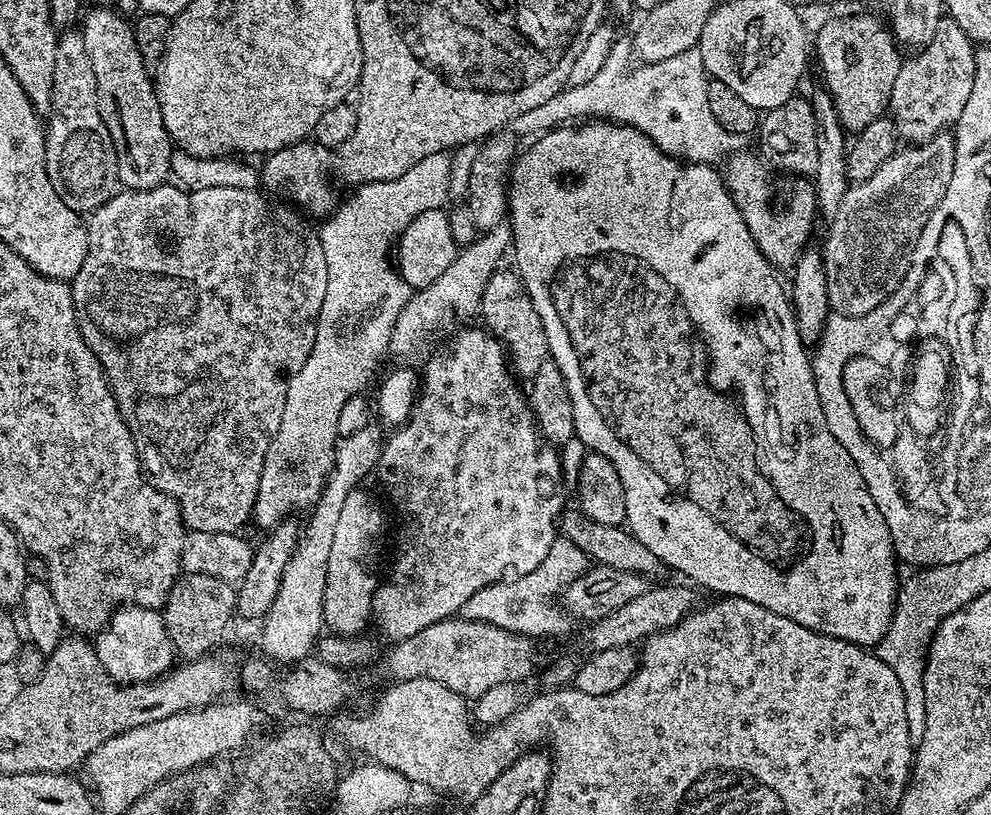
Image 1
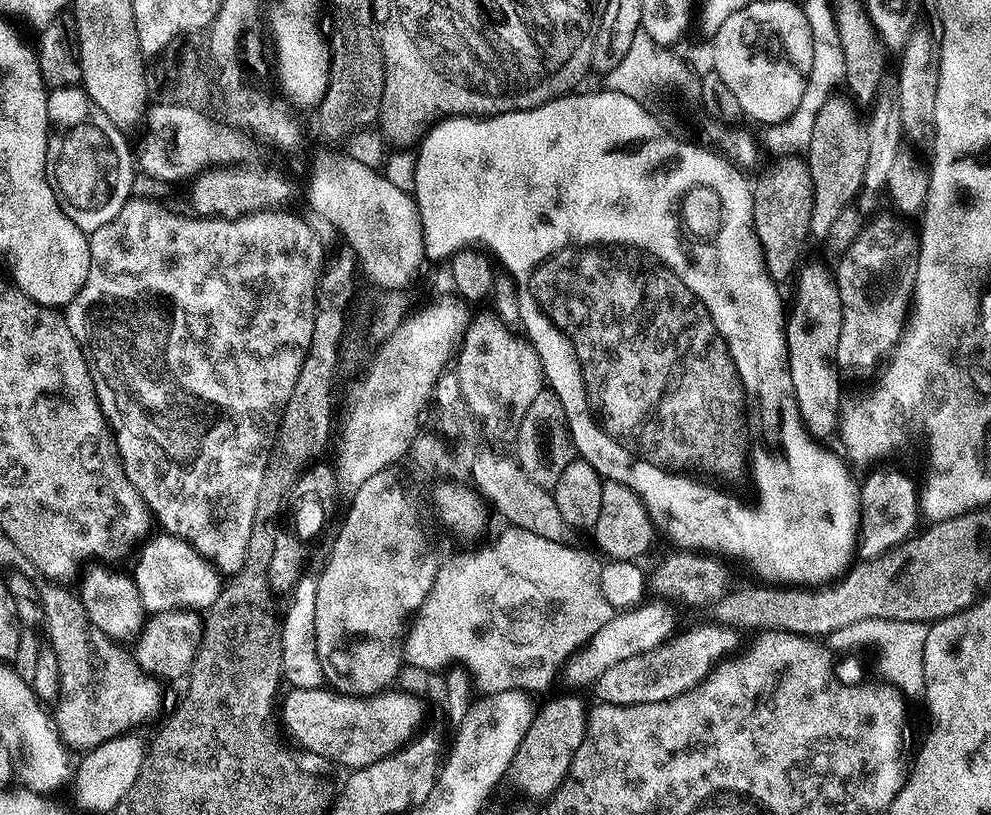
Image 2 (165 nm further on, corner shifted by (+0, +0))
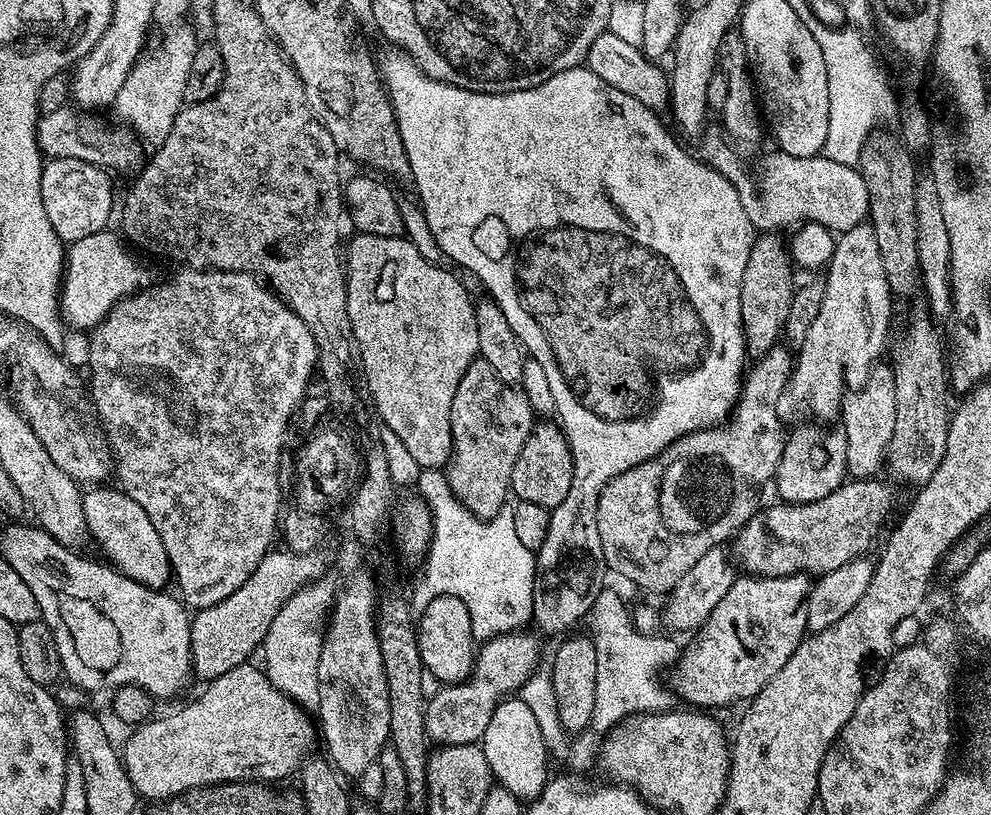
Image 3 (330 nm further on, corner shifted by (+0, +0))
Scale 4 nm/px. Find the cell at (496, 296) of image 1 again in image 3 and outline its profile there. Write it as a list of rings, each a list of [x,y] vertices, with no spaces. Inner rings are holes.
[[[477,358],[462,374],[450,410],[452,459],[446,468],[450,490],[481,518],[498,514],[505,507],[512,490],[514,462],[526,446],[526,438],[534,423],[534,413],[524,391],[507,384],[493,366]]]

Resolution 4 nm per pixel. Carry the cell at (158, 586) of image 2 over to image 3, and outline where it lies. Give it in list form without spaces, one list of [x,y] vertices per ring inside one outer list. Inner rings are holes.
[[[92,486],[84,492],[82,512],[86,514],[88,536],[100,543],[100,548],[109,556],[115,569],[146,587],[163,589],[164,583],[173,579],[172,564],[168,561],[166,546],[162,546],[162,538],[158,530],[154,530],[154,522],[119,487]]]

